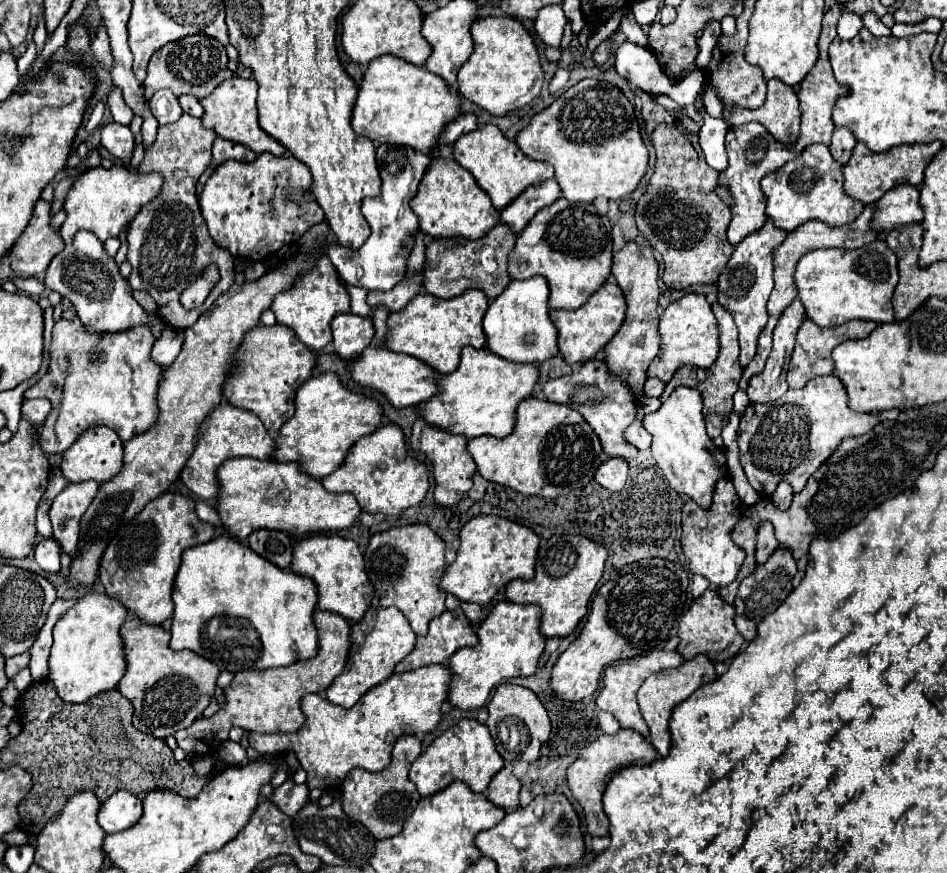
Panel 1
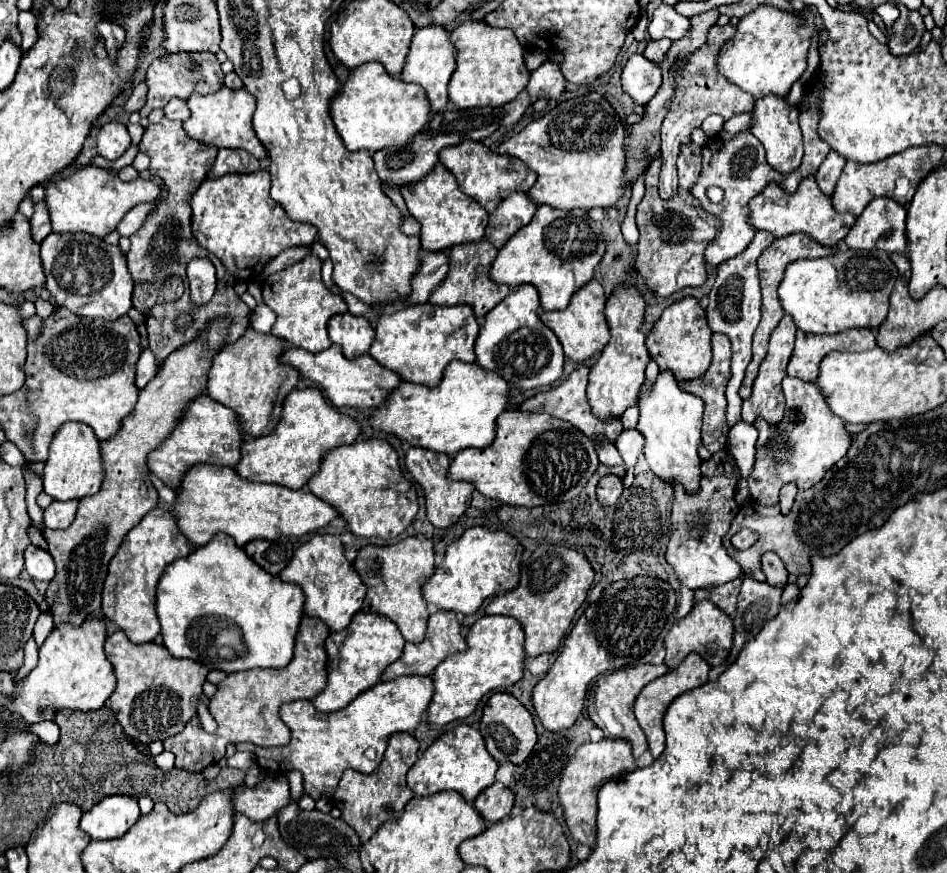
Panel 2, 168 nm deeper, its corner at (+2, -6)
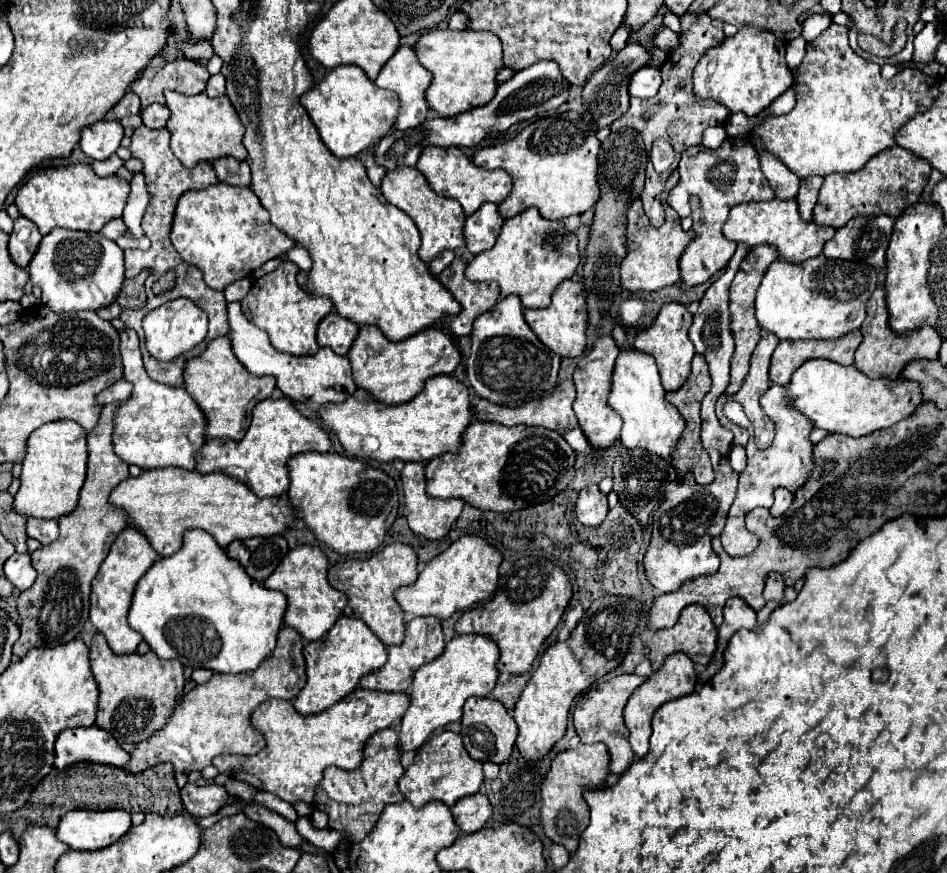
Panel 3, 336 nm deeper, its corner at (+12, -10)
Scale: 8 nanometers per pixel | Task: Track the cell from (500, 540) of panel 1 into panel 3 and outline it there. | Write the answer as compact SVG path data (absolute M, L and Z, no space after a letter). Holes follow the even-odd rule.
M461 536L445 552L435 556L425 570L419 574L417 582L399 588L395 594L403 612L413 616L435 616L451 618L459 610L473 608L479 602L487 602L497 592L499 566L503 562L501 552L479 536Z

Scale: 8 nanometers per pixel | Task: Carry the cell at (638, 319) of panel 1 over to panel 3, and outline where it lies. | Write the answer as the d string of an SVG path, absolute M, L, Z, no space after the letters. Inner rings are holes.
M599 334L593 348L589 350L589 354L585 354L585 358L579 360L579 366L573 372L573 380L575 380L575 388L577 388L577 398L573 402L573 410L579 420L581 430L585 432L585 436L593 448L609 448L613 444L613 440L619 438L621 416L617 412L613 412L613 408L607 404L617 356L619 356L619 348L617 348L613 336Z

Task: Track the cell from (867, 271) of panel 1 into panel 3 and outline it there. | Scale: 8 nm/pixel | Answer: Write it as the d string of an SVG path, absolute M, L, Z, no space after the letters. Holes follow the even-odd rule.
M825 256L809 258L801 264L777 260L757 290L755 314L761 328L777 334L781 340L833 340L861 328L867 316L867 302L875 288L877 270L865 262L827 260Z

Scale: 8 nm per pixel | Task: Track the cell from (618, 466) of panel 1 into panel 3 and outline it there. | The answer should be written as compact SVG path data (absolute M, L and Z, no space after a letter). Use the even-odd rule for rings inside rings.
M587 486L579 492L575 512L581 524L599 526L607 516L607 496L599 490L599 486Z

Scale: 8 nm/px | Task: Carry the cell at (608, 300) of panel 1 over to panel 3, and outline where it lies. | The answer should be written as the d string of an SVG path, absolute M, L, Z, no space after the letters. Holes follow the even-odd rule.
M567 280L559 284L559 288L553 292L549 308L525 310L523 314L531 330L551 352L559 354L561 358L583 356L587 348L587 298L585 298L585 290L581 282Z

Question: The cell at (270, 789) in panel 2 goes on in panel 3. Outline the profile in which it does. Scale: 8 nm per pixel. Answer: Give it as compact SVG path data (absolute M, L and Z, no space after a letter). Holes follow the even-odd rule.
M187 782L181 788L181 800L183 800L183 806L189 814L203 818L203 816L217 814L229 800L229 794L223 786L217 786L217 784L198 786Z

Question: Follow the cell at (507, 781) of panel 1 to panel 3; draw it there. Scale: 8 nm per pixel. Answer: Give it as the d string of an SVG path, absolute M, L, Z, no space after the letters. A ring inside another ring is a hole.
M477 792L473 796L465 796L461 798L453 808L453 818L457 822L457 826L461 828L461 832L465 834L471 834L471 832L477 832L481 830L489 816L493 814L493 808L491 808L491 802L485 794Z

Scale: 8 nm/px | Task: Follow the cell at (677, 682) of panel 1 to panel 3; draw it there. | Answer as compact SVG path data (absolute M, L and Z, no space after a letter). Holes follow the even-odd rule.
M677 652L677 654L671 654L663 666L653 672L633 694L631 698L627 700L627 706L625 706L625 726L629 728L629 742L631 742L631 748L633 752L637 754L637 758L643 758L647 752L649 752L649 736L651 736L651 718L655 714L655 710L669 702L669 700L675 700L675 698L681 698L681 696L687 696L695 690L695 684L697 684L697 674L693 670L693 662Z

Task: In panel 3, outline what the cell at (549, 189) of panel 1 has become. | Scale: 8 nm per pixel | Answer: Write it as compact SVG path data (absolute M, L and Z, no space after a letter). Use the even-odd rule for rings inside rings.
M483 204L473 216L465 222L465 238L467 238L467 250L471 254L481 254L489 248L493 248L501 226L505 218L499 214L497 204Z

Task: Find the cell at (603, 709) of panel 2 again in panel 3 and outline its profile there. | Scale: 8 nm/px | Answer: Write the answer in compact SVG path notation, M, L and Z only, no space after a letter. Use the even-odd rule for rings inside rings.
M621 674L621 676L615 676L611 680L597 682L591 688L583 690L575 702L575 712L573 712L575 730L581 738L581 742L603 742L609 748L611 774L623 774L633 762L633 750L631 750L629 740L627 740L629 730L623 722L623 708L625 708L625 702L629 700L629 696L633 694L633 690L637 686L641 686L643 682L645 682L643 676Z

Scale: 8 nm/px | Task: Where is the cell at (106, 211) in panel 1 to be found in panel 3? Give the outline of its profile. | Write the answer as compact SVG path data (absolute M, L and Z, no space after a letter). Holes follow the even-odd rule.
M73 164L63 168L43 168L35 172L17 192L15 204L19 212L33 220L41 234L49 234L53 228L69 228L83 232L99 232L109 220L121 218L127 204L131 186L119 176L101 178L89 164Z

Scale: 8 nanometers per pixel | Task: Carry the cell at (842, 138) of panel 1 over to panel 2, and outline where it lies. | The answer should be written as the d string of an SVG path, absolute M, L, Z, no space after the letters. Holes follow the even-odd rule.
M829 152L827 154L825 162L821 164L821 168L815 174L817 186L819 186L819 190L823 194L827 194L827 196L833 194L833 188L835 188L835 184L839 180L839 174L841 174L843 166L845 166L845 158L841 158L837 152Z

